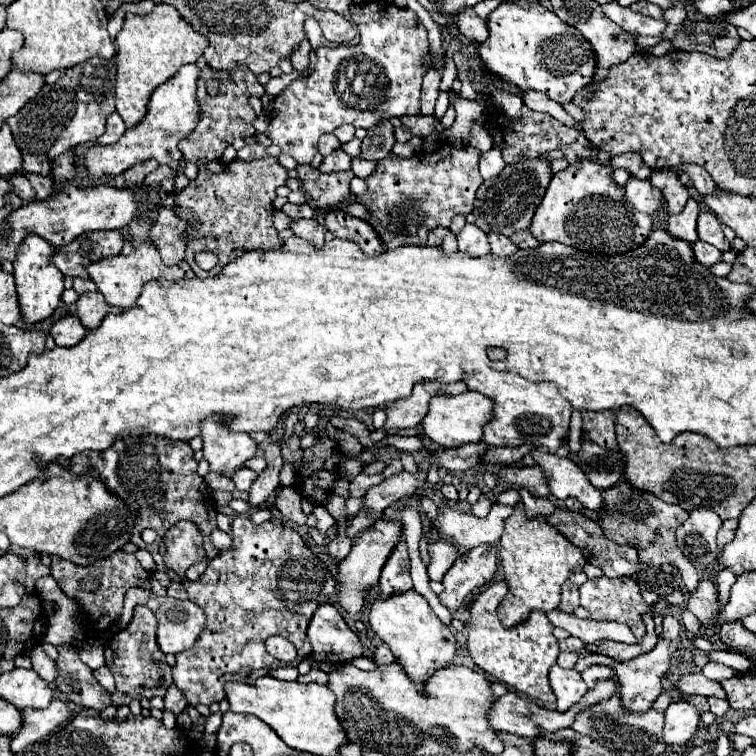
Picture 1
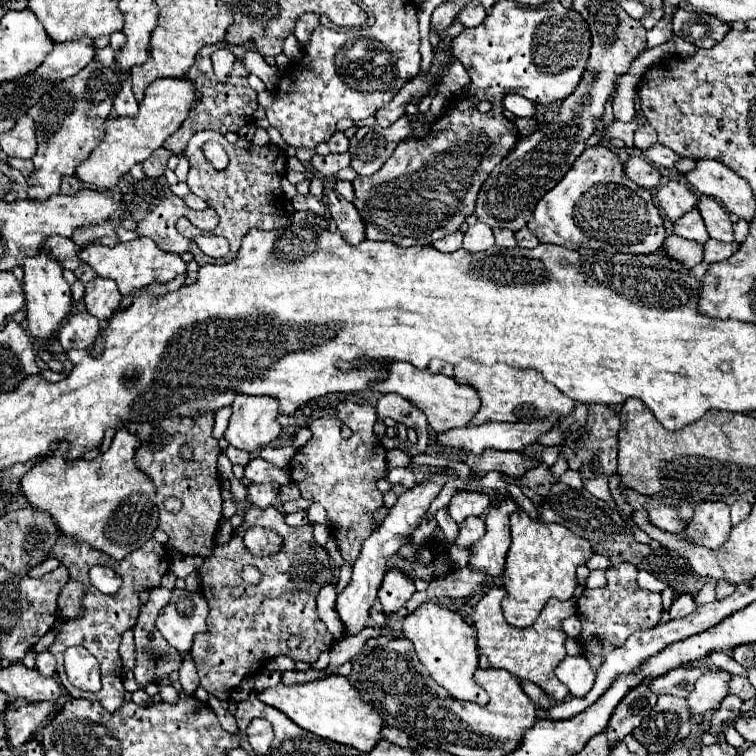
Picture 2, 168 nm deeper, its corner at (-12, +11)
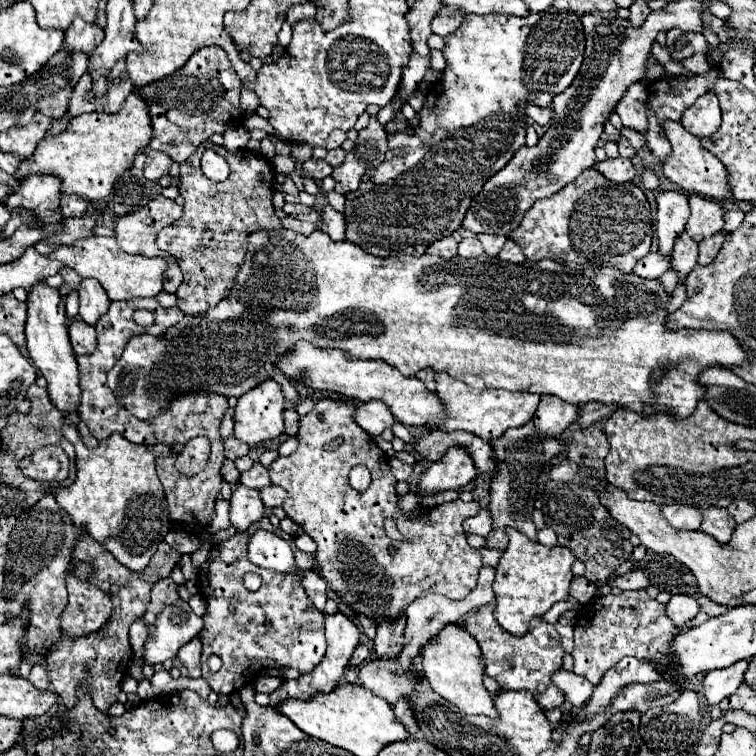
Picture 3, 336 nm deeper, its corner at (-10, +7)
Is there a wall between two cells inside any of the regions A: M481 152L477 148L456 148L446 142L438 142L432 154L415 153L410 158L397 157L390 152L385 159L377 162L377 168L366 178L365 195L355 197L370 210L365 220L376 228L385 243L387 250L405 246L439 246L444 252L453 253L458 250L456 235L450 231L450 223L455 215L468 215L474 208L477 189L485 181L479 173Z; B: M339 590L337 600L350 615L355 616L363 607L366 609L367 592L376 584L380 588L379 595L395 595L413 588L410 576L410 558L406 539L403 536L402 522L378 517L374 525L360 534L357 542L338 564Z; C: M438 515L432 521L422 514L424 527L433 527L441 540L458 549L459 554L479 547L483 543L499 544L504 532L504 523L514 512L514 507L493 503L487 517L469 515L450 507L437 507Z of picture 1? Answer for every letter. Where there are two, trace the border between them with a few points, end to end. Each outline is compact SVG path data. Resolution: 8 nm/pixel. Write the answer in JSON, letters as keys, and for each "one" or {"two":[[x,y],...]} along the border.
{"A":{"two":[[448,228],[440,225],[436,226],[427,235],[427,245]]},"B":{"two":[[402,535],[381,567],[378,583]]},"C":"one"}

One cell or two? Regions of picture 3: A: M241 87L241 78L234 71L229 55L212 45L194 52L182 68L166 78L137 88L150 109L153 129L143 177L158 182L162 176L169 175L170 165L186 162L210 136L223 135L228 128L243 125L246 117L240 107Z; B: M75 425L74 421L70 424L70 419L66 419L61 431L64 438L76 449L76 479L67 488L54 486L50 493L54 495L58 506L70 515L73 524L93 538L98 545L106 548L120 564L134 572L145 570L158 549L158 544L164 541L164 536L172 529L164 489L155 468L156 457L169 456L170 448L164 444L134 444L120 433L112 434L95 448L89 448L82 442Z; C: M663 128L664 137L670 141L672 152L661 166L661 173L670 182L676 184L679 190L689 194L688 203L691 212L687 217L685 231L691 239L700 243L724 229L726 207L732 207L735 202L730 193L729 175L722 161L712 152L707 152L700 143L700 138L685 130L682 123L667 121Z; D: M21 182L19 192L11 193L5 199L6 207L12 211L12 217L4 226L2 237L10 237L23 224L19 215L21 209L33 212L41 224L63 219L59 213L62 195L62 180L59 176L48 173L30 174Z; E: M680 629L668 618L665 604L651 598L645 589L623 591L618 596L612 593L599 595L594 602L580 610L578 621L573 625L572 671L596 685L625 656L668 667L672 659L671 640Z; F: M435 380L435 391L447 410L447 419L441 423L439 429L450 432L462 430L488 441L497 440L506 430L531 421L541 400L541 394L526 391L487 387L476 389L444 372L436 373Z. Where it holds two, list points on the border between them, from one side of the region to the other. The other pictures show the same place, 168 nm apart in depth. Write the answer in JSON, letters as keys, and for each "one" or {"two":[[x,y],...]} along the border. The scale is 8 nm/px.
{"A":{"two":[[149,149],[162,151],[173,162]]},"B":"one","C":{"two":[[689,195],[698,193],[726,206]]},"D":"one","E":"one","F":"one"}

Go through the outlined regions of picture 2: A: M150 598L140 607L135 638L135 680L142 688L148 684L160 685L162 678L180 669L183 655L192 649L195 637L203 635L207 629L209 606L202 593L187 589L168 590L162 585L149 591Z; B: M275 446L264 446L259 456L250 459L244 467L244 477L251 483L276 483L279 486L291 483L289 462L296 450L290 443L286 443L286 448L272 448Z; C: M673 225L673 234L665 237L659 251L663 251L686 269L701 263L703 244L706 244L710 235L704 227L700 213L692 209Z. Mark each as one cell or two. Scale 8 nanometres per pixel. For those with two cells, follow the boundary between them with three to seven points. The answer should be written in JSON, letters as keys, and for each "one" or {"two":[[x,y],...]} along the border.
{"A":{"two":[[172,591],[169,601],[159,612],[154,624],[160,635],[182,655]]},"B":{"two":[[259,456],[276,465],[288,467]]},"C":{"two":[[673,233],[681,238],[687,238],[702,245]]}}

